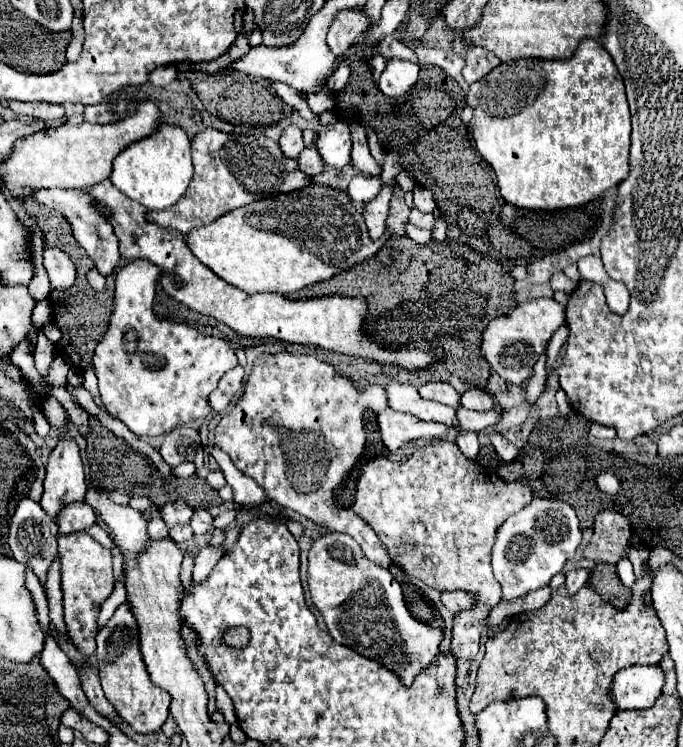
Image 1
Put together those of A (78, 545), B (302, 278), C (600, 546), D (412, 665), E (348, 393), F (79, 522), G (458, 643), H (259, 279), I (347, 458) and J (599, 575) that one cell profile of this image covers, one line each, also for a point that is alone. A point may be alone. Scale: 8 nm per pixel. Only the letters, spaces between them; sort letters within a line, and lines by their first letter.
A
B H
C
D
E I
F
G
J

